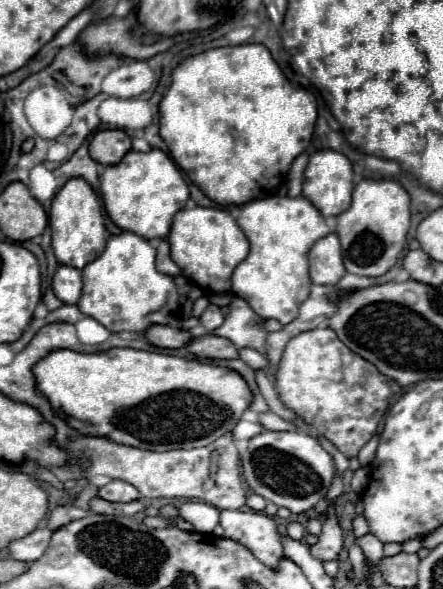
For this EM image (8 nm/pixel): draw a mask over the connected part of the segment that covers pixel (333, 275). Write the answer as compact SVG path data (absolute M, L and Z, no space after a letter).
M334 233L318 239L310 249L308 257L310 257L310 279L316 285L336 285L346 275L340 241Z

